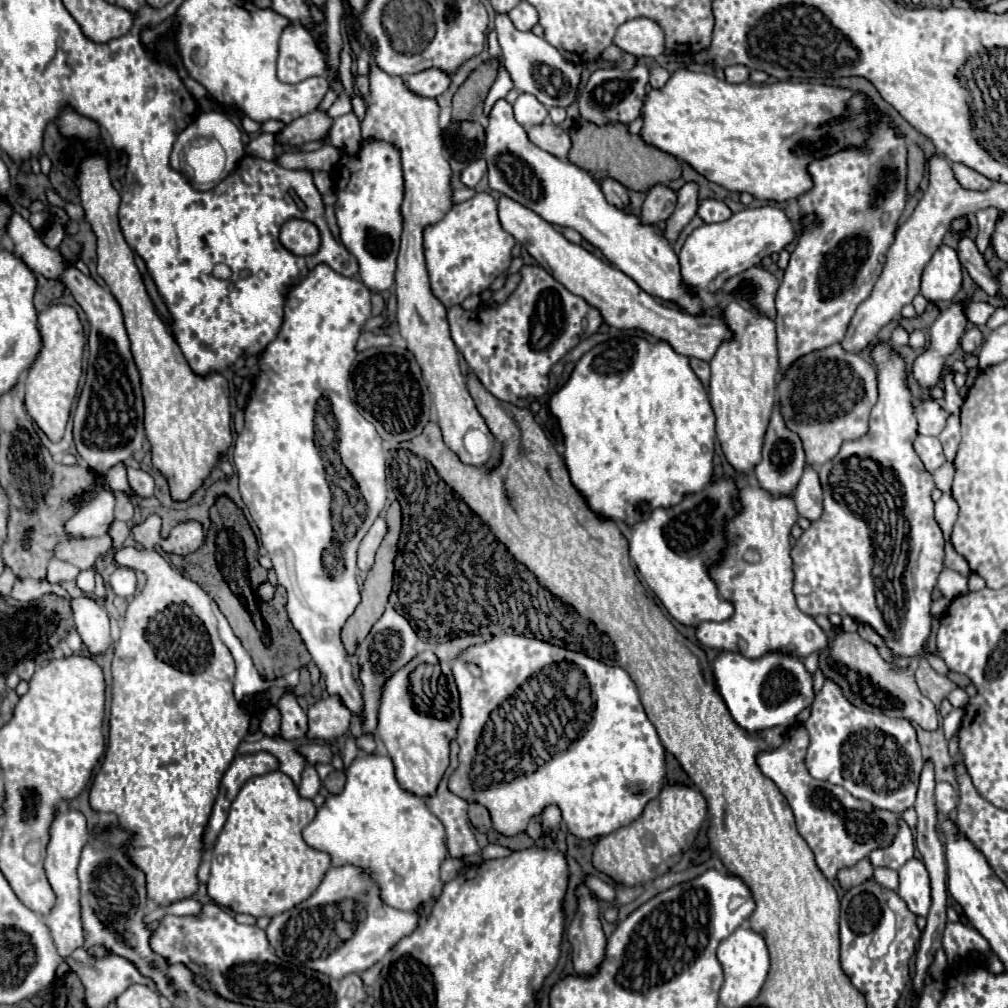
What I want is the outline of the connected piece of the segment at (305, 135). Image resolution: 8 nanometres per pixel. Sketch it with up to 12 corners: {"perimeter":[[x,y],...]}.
{"perimeter":[[313,110],[275,134],[277,146],[301,146],[331,128],[325,112]]}

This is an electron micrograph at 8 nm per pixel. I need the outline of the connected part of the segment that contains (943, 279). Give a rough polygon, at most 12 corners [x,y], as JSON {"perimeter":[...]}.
{"perimeter":[[941,244],[923,270],[921,294],[929,302],[953,300],[963,266]]}

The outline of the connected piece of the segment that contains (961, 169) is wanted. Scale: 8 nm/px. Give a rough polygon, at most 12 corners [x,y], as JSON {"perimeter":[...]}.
{"perimeter":[[953,164],[953,174],[965,190],[987,192],[993,182],[983,174]]}

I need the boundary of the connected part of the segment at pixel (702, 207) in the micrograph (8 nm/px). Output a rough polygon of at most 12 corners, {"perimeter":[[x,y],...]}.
{"perimeter":[[715,198],[703,200],[697,216],[703,222],[723,222],[733,212]]}

